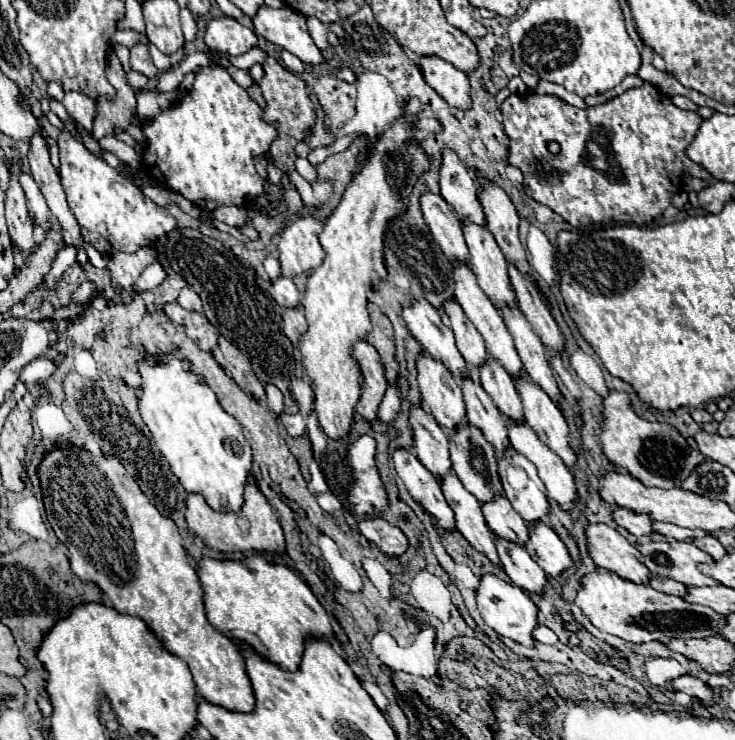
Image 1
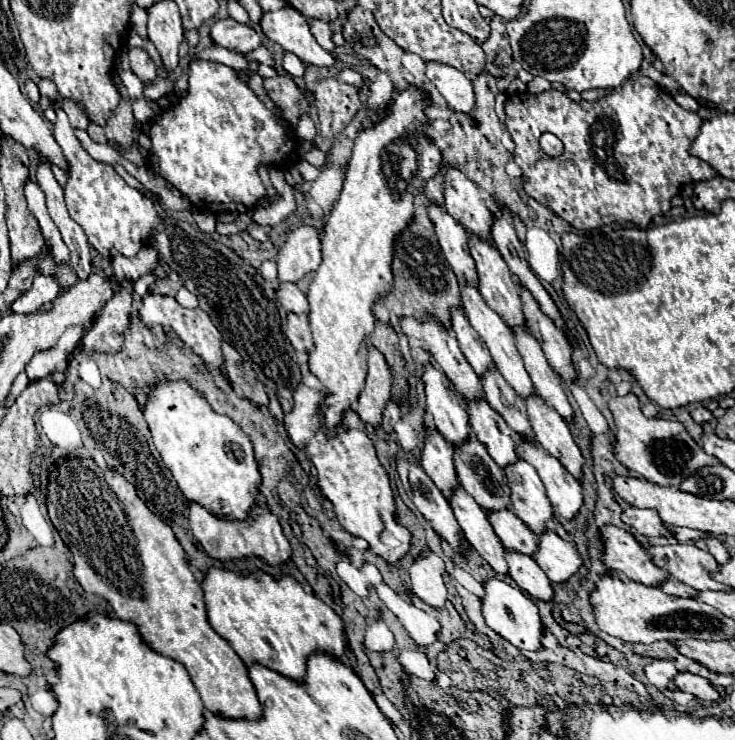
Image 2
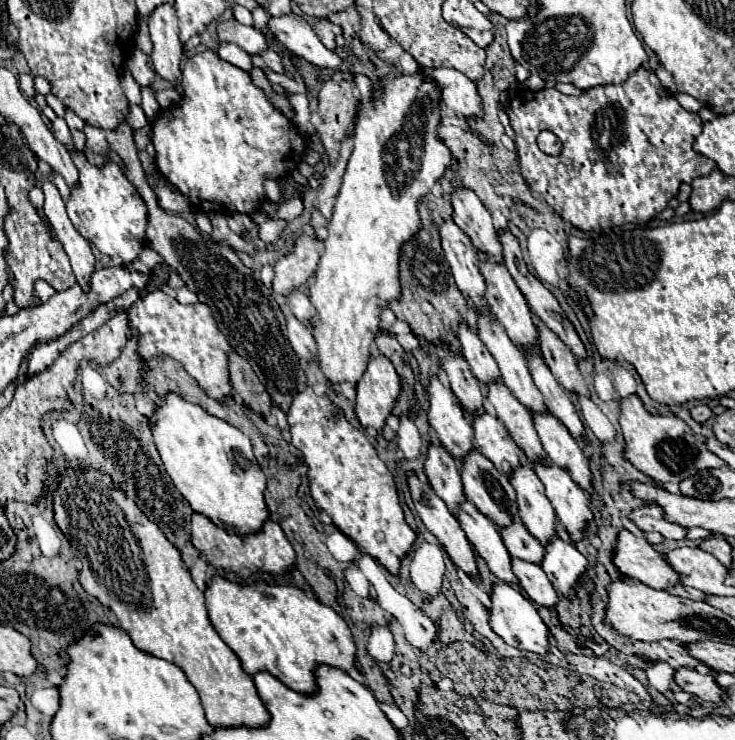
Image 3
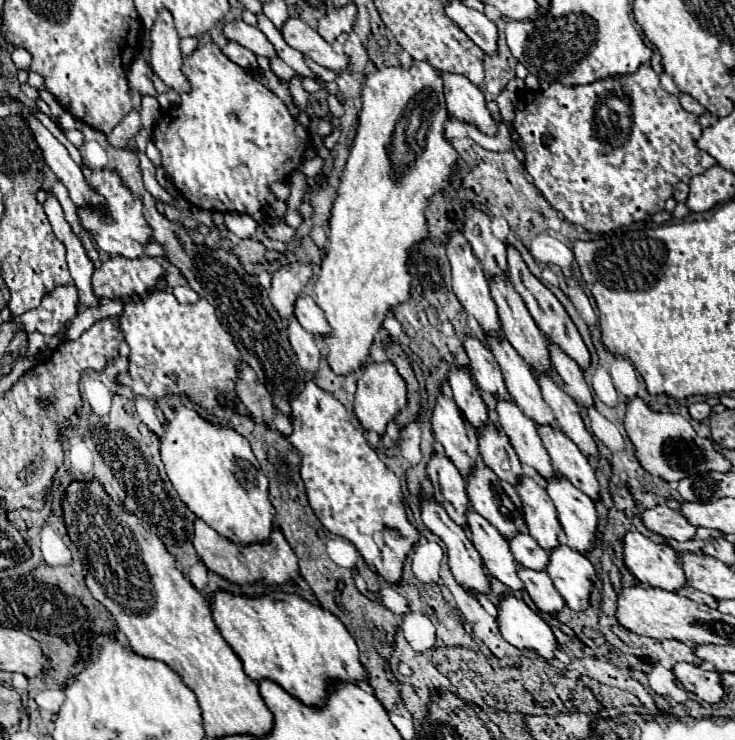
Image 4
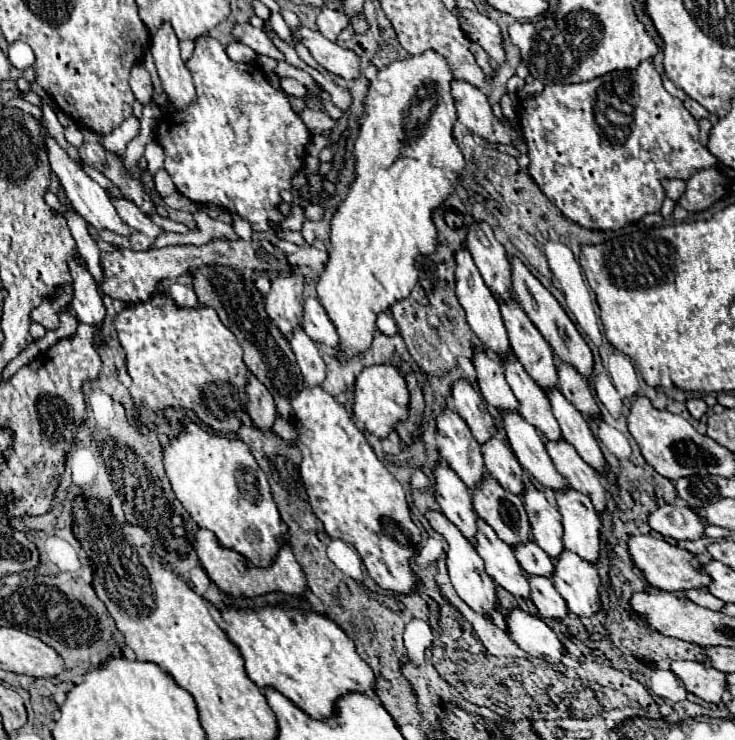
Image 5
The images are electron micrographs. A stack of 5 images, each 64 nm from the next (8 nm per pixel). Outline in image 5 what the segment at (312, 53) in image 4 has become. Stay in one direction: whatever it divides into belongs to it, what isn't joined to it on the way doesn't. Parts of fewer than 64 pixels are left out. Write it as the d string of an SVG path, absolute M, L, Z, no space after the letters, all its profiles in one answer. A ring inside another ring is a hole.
M298 26L292 30L292 38L298 44L304 44L310 54L314 56L314 60L324 66L328 72L342 76L346 80L356 78L360 72L360 56L356 56L352 50L340 48L338 44L330 42L328 38L324 38L318 30L310 30L306 26Z

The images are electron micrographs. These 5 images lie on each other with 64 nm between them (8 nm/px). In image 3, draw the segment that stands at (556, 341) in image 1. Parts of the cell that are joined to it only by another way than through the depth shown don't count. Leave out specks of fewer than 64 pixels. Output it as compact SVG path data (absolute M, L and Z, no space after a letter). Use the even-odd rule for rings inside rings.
M536 318L536 330L538 330L538 344L544 354L544 360L556 380L570 392L576 394L588 394L588 388L578 372L576 356L572 350L542 322Z

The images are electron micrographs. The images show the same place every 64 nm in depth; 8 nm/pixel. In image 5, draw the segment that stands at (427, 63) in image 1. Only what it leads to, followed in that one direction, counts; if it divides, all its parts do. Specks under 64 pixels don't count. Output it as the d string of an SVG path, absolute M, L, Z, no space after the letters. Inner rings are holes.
M452 80L452 100L458 112L458 122L464 124L472 134L490 140L510 144L520 136L520 132L512 130L506 122L504 126L492 114L486 94L482 94L476 86L464 80Z

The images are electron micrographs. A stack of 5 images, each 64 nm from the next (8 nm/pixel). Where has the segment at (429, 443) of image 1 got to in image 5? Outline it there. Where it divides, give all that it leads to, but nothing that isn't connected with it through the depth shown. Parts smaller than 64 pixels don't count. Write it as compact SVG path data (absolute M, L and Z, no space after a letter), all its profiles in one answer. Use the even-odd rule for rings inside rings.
M438 462L434 466L434 478L436 478L436 484L434 484L436 502L440 504L440 510L452 524L460 528L460 532L468 540L474 540L478 516L472 508L470 490L460 480L460 476L444 462Z

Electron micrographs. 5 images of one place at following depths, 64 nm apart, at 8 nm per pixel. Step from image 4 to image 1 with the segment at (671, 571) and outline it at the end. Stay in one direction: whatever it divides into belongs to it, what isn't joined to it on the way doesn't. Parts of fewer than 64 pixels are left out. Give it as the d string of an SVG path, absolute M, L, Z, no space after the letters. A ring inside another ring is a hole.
M590 524L586 528L586 544L596 566L610 570L624 580L646 584L648 576L652 576L642 564L640 552L636 552L634 544L606 524Z

